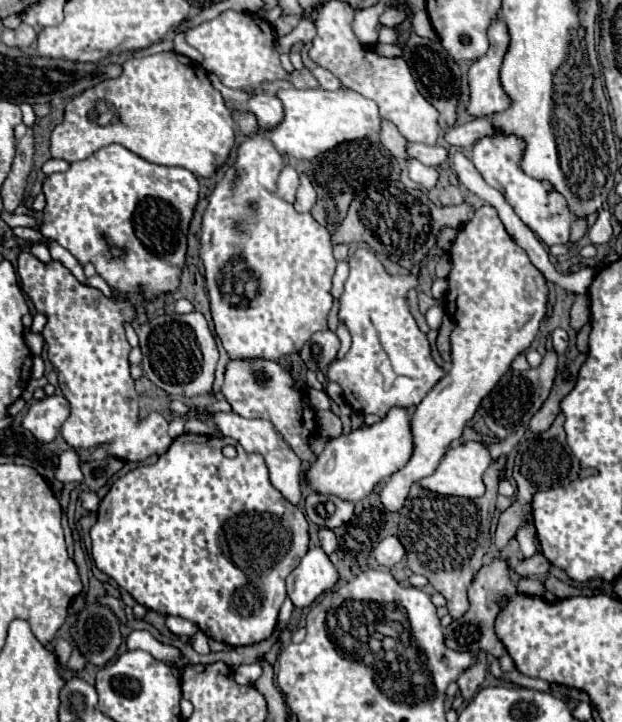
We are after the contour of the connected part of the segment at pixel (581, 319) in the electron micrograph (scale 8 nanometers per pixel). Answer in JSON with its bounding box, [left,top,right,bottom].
[571,294,589,330]

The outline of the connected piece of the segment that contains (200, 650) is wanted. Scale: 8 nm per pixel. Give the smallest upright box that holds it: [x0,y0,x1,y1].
[189,630,209,654]

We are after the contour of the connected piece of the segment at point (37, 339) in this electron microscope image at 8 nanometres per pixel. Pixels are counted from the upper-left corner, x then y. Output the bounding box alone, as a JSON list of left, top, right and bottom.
[25,332,43,356]

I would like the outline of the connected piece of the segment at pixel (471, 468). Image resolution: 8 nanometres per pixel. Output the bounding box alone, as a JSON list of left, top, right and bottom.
[419,442,493,498]

